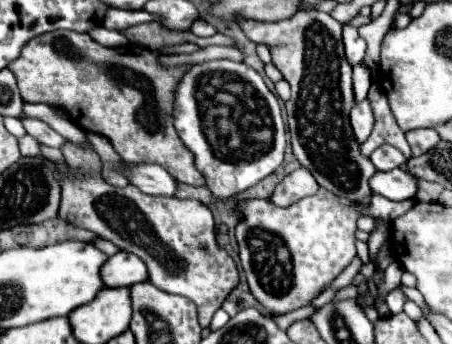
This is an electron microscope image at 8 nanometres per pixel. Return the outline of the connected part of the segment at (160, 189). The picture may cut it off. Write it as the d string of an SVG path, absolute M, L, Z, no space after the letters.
M128 164L128 180L146 194L154 196L174 196L176 184L174 178L158 164Z

